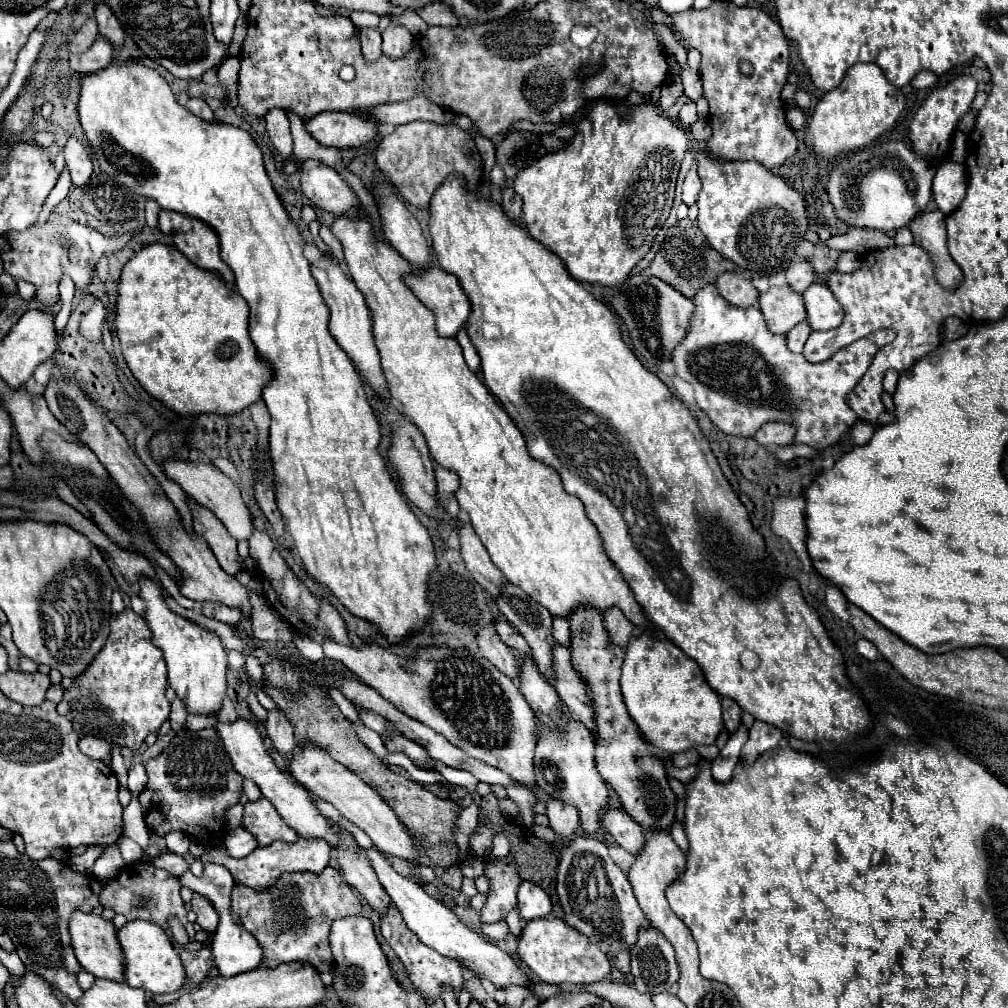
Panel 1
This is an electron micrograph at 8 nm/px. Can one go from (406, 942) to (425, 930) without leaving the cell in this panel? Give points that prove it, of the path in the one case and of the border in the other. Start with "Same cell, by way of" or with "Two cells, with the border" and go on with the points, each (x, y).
Two cells, with the border (392, 904), (396, 906), (397, 911), (401, 914), (405, 925), (426, 946), (433, 948), (442, 956), (453, 958), (466, 969), (466, 972)

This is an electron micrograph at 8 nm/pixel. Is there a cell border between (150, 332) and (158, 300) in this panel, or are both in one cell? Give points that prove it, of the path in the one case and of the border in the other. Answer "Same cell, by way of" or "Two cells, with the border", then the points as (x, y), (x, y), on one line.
Same cell, by way of (148, 314)

